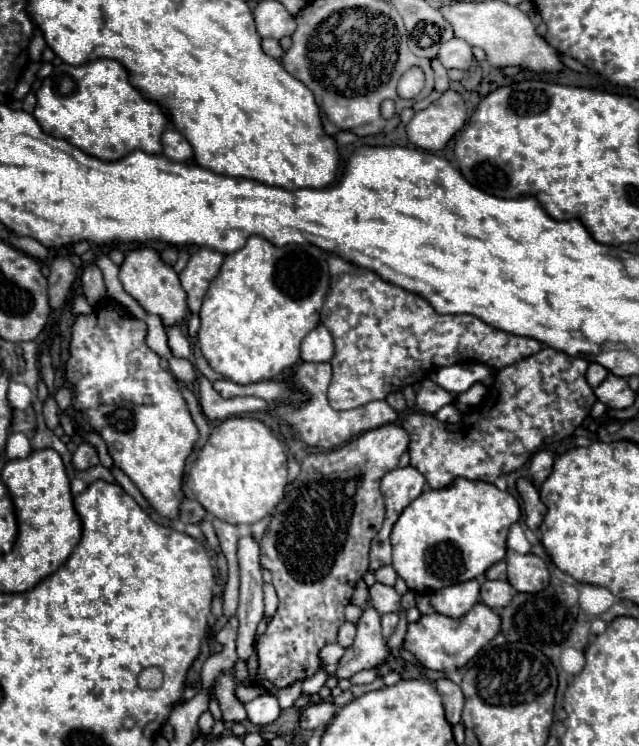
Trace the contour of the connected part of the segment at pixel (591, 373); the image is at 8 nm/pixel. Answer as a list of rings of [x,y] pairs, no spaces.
[[[592,362],[592,364],[588,366],[588,372],[586,372],[586,382],[588,382],[592,388],[596,388],[606,376],[608,376],[608,370],[604,370],[604,366]]]

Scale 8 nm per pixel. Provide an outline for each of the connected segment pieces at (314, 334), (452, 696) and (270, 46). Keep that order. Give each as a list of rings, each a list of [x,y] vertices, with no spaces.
[[[318,324],[302,340],[302,360],[304,362],[330,362],[334,356],[334,340],[326,326]]]
[[[440,678],[440,680],[436,680],[436,688],[438,688],[440,696],[442,696],[448,722],[450,724],[458,724],[460,722],[460,714],[462,714],[462,706],[464,706],[464,694],[462,694],[460,686],[454,684],[448,678]]]
[[[264,38],[262,40],[262,50],[268,54],[268,56],[272,56],[272,58],[282,58],[282,54],[284,54],[284,50],[282,50],[282,46],[278,44],[278,40],[274,40],[274,38]]]

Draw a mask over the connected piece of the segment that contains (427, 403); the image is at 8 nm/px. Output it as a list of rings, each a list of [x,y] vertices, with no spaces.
[[[424,380],[420,392],[416,394],[416,410],[434,414],[446,404],[454,404],[454,396],[448,390],[436,386],[432,380]]]

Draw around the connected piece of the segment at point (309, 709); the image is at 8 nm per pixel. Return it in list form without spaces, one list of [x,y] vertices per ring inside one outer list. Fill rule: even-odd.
[[[322,700],[322,702],[318,702],[318,704],[308,704],[308,706],[302,710],[300,726],[302,726],[302,728],[308,728],[308,730],[326,728],[328,722],[332,720],[334,712],[336,712],[336,706],[334,706],[334,702],[328,702],[328,700]]]

